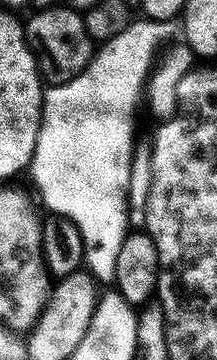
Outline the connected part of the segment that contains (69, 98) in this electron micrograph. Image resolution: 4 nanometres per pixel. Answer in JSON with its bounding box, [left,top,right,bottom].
[29,19,177,285]

